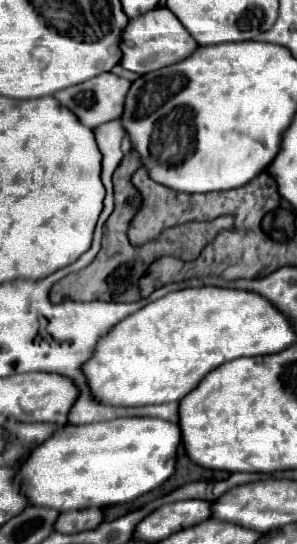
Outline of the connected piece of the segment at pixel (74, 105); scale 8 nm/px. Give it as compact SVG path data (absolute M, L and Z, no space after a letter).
M100 73L80 85L62 89L54 97L66 105L90 129L122 117L122 107L130 81L114 73Z

